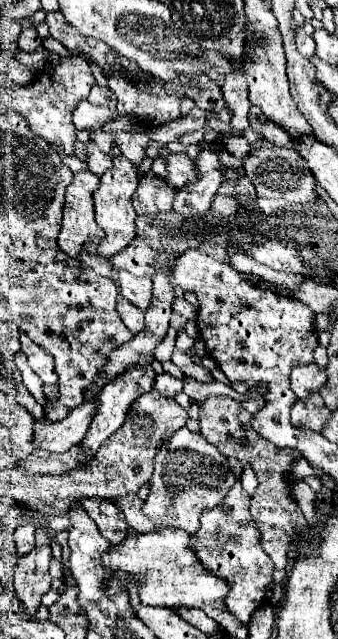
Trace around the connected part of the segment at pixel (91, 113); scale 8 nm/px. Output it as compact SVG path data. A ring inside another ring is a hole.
M95 85L91 87L91 93L79 101L79 105L73 111L73 123L77 129L95 129L105 121L111 121L117 117L115 109L117 97L111 93L109 87Z

